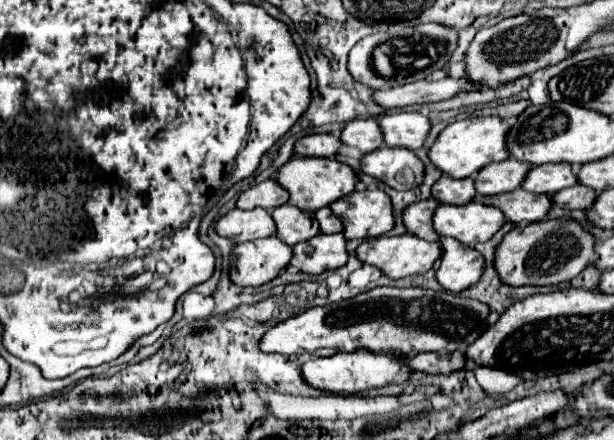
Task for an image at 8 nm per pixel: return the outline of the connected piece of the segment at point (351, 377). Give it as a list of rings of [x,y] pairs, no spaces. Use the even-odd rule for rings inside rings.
[[[357,348],[357,352],[337,352],[329,358],[307,360],[303,364],[303,378],[313,388],[323,392],[339,392],[339,394],[357,394],[369,388],[383,388],[385,384],[405,384],[415,372],[407,364],[405,354],[387,354],[387,352],[369,352]]]

